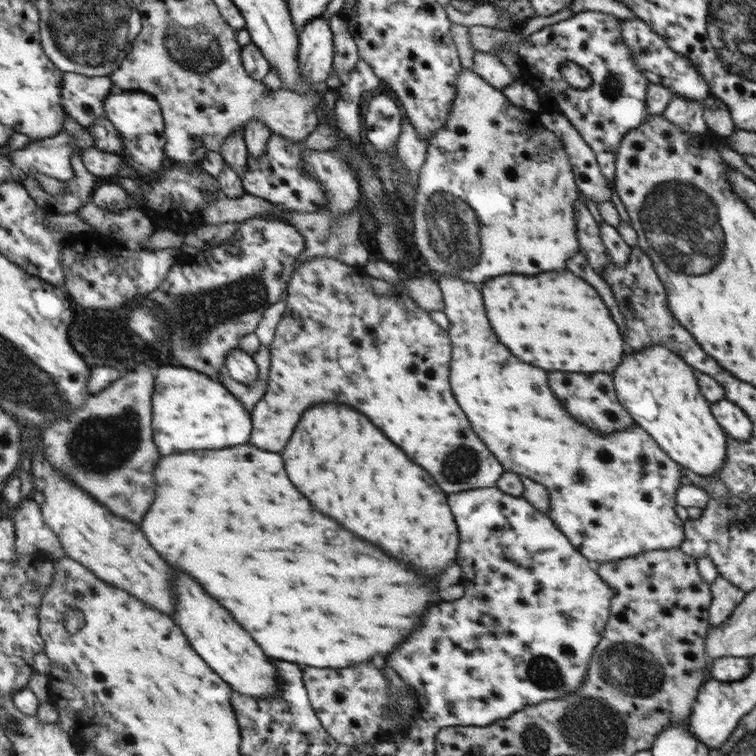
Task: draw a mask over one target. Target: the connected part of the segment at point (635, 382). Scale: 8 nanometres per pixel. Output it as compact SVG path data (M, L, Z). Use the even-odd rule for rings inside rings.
M664 346L643 348L626 355L626 364L612 372L622 406L669 456L700 476L720 472L728 452L728 435L716 420L712 404L701 392L696 369Z

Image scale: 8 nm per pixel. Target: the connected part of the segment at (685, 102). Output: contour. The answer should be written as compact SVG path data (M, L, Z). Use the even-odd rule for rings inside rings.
M675 96L664 109L663 115L684 128L690 135L701 136L708 129L708 122L704 119L705 105L702 100L690 100L685 96Z

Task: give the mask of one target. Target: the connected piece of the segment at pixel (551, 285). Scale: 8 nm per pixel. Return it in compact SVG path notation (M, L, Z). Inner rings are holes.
M542 272L542 276L496 276L494 280L488 280L482 288L482 292L486 292L486 308L490 308L490 324L494 324L494 332L498 332L498 338L502 340L502 344L506 344L506 348L510 348L510 352L514 352L514 356L518 356L520 360L526 360L528 364L536 364L538 368L546 368L546 370L562 370L562 372L612 372L622 362L622 354L624 354L624 340L620 336L620 330L616 326L616 322L610 316L610 310L606 308L606 304L602 302L602 298L598 296L598 292L582 278L578 278L572 272Z

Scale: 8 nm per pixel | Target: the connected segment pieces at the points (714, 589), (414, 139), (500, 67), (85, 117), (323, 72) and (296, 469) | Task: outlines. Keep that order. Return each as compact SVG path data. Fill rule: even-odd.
M720 575L710 584L710 590L712 593L712 602L709 606L710 624L720 626L742 602L746 592Z
M409 118L402 121L402 134L398 140L397 152L402 166L407 167L407 176L412 179L413 186L417 186L420 169L427 157L427 141L419 137L417 128L412 126Z
M475 52L472 72L489 81L494 88L504 90L519 78L510 74L510 69L491 52Z
M70 72L65 74L65 91L62 94L69 116L90 128L106 116L106 101L117 89L110 76L90 77Z
M322 16L308 23L299 36L298 63L311 84L321 86L333 70L336 44L331 25Z
M320 403L306 411L294 440L282 454L288 478L294 486L314 504L316 510L334 518L346 530L380 546L394 558L404 558L420 572L436 574L450 566L456 558L458 530L446 502L446 494L418 464L414 464L396 444L392 444L364 414L352 410L347 404Z

